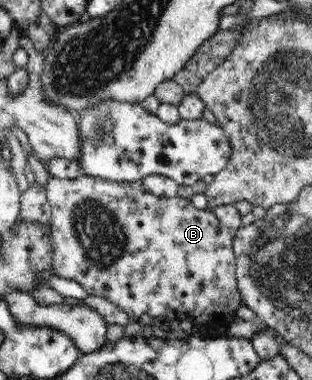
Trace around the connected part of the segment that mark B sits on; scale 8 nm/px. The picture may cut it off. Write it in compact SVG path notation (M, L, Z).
M90 176L79 179L57 179L50 177L47 186L44 188L48 203L51 206L51 240L53 240L54 251L51 252L50 273L61 278L79 282L89 295L107 297L111 303L115 303L124 313L127 313L129 321L137 322L143 313L151 317L165 317L168 321L190 321L193 325L205 325L205 327L221 327L233 322L236 311L243 305L240 291L237 285L236 266L237 255L233 250L235 231L221 224L214 211L202 210L193 206L189 198L181 197L160 197L152 195L143 186L142 181L135 182L113 182Z

